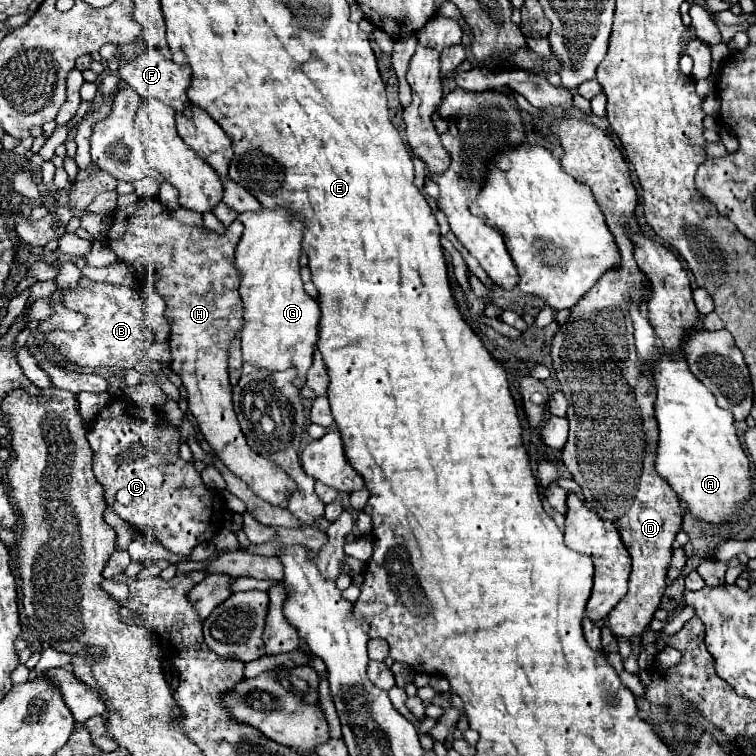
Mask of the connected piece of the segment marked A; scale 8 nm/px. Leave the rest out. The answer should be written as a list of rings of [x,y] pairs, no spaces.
[[[629,301],[629,313],[635,327],[637,355],[649,365],[643,375],[651,379],[657,389],[655,417],[661,435],[655,469],[673,485],[679,499],[687,503],[699,521],[727,523],[737,511],[737,505],[753,491],[749,459],[737,437],[735,419],[729,411],[719,409],[711,391],[695,379],[683,357],[671,355],[661,347],[651,323],[641,315],[635,301]]]

